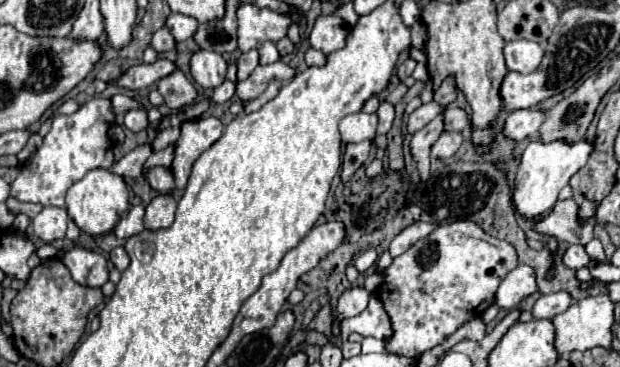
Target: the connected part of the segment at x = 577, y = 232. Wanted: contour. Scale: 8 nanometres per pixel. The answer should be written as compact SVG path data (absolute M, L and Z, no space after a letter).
M566 199L566 201L558 201L554 205L554 209L546 215L542 215L536 225L534 231L542 233L542 235L554 235L560 241L566 243L580 243L586 245L592 239L592 227L594 227L594 219L590 219L586 225L578 223L578 207L574 203L574 199Z

